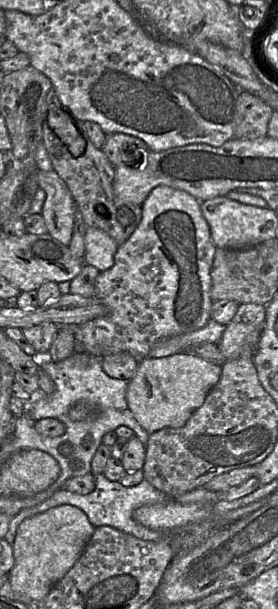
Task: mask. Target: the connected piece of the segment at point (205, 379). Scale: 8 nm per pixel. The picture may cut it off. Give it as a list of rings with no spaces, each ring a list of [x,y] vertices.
[[[190,352],[161,358],[141,358],[135,376],[128,383],[128,407],[149,434],[165,427],[181,427],[204,403],[209,391],[218,383],[221,373],[221,366]]]

